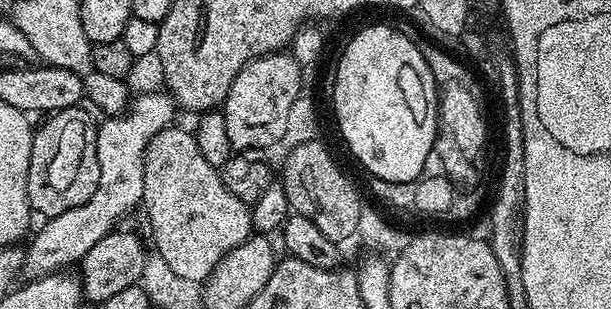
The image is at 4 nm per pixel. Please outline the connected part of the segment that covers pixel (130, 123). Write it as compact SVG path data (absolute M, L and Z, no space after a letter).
M149 91L130 102L127 110L120 115L110 115L97 128L97 152L99 153L99 185L95 193L83 205L67 209L55 217L45 219L37 232L32 232L33 240L25 252L23 275L26 280L38 279L44 275L54 275L81 259L103 237L118 226L117 223L128 211L142 206L143 173L145 172L145 154L147 145L165 127L174 122L175 104L173 96L161 91Z

